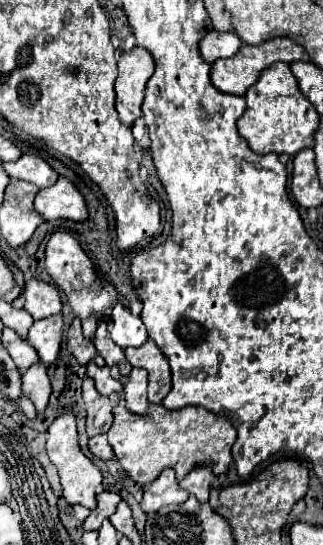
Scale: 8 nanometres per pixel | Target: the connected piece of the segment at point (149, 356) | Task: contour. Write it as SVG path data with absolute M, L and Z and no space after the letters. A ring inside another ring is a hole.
M148 339L142 347L126 349L126 359L132 367L142 367L148 371L148 401L160 403L170 391L172 383L168 359L158 349L158 345L152 339Z

